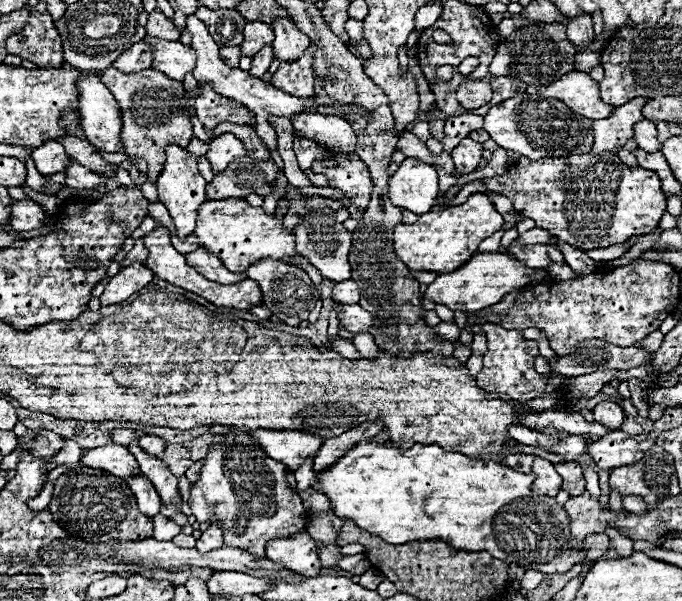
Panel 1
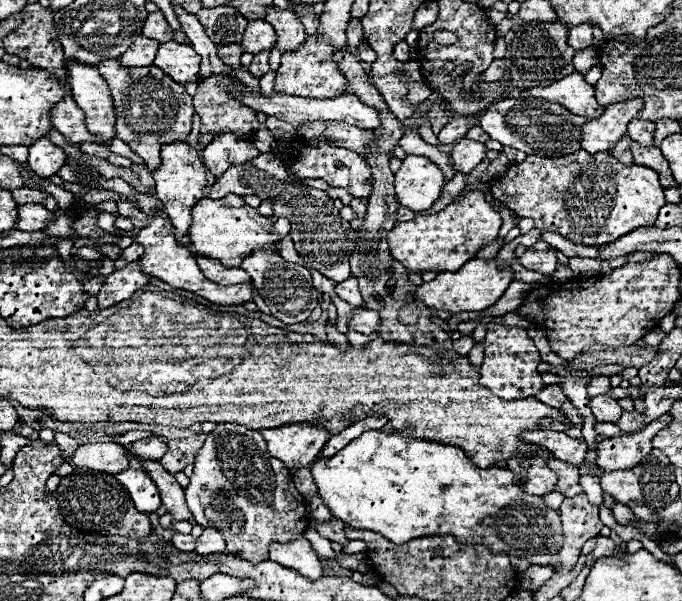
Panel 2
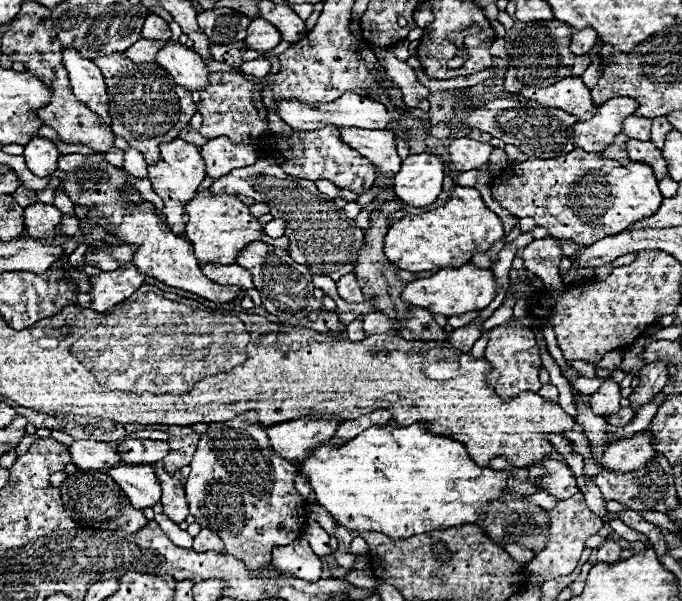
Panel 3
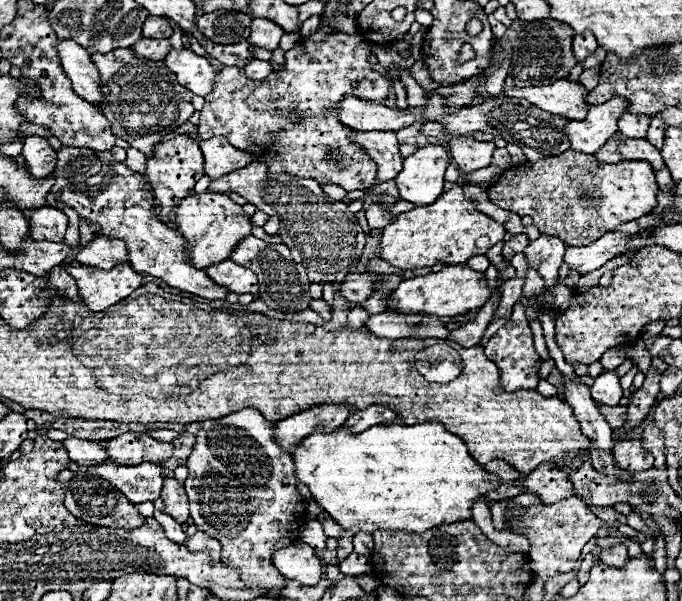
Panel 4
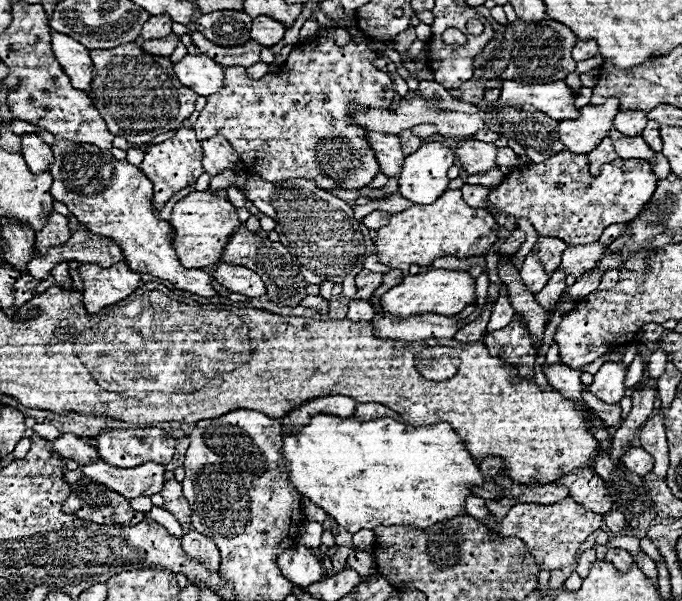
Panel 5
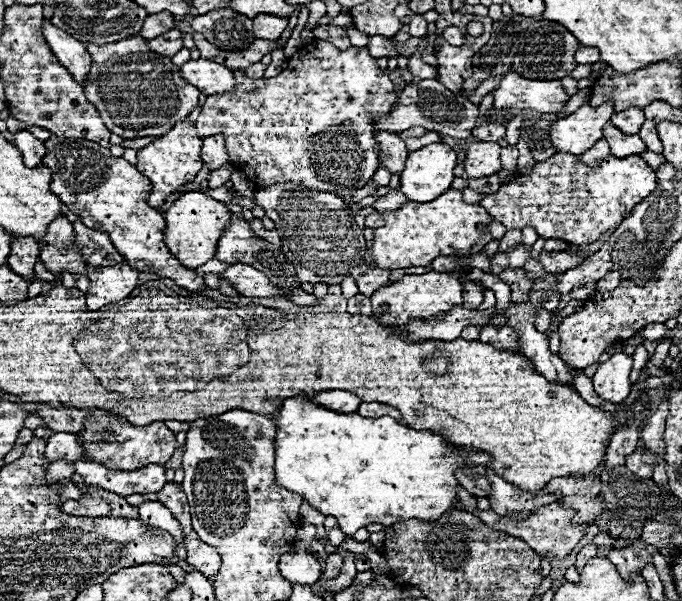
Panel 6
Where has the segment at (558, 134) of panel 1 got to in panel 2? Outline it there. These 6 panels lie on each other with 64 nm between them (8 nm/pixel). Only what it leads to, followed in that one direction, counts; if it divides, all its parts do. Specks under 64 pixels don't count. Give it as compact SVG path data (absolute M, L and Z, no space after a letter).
M520 96L518 100L508 98L494 102L480 116L480 128L490 134L492 140L498 140L502 146L512 146L528 156L548 156L560 158L572 152L582 150L582 126L584 118L568 112L564 106L556 102L544 102L532 96Z

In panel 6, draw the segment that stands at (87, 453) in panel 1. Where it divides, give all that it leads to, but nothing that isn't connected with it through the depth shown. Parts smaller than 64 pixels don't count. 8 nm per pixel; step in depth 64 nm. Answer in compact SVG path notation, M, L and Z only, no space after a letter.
M56 432L46 444L46 458L48 460L72 460L78 462L86 454L84 446L80 444L76 434L70 432Z

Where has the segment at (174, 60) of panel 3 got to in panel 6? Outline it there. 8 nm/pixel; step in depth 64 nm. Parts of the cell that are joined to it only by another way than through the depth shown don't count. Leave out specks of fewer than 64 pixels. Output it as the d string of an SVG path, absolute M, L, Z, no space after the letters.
M208 58L188 60L184 66L180 66L180 74L188 84L196 86L204 96L228 92L236 84L230 68L220 66Z

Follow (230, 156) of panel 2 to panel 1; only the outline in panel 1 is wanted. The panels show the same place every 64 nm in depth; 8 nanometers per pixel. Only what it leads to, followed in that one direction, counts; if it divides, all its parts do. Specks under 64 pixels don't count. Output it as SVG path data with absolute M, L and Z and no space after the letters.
M226 132L218 138L214 138L210 142L210 150L206 154L214 174L224 170L232 158L240 158L240 156L248 156L248 152L246 152L244 144L232 132Z

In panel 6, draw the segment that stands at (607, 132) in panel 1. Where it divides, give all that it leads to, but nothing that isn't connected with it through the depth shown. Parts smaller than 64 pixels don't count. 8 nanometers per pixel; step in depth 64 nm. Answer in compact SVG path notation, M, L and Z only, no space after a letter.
M610 100L596 108L592 108L590 104L580 106L574 114L552 122L552 144L558 152L568 152L576 156L584 154L602 138L604 126L608 124L608 118L612 118L612 112L614 104Z

